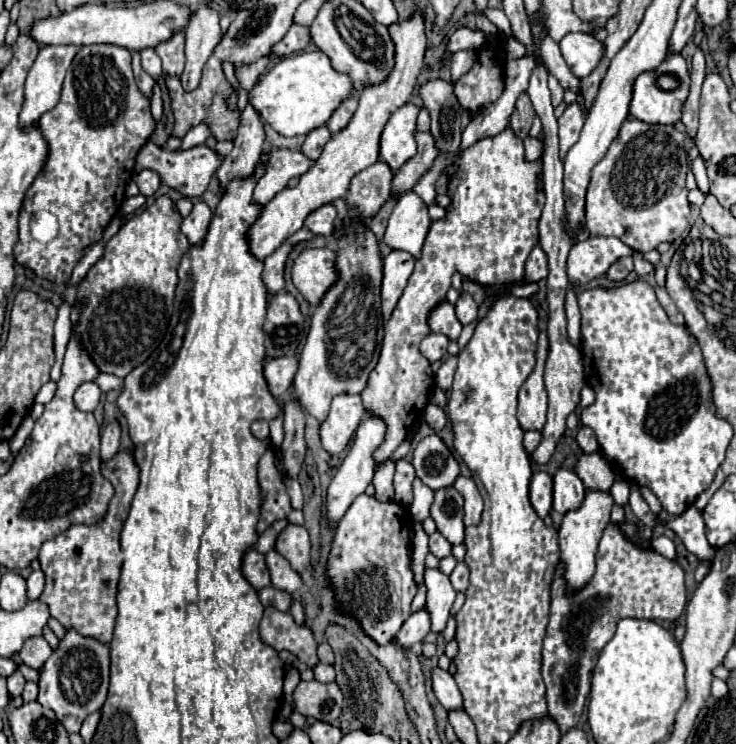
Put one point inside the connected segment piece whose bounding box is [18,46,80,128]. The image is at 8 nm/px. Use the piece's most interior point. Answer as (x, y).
(44, 82)

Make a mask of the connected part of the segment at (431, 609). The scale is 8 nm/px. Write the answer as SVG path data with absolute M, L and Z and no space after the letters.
M426 568L424 584L428 588L426 610L430 614L430 626L432 626L432 632L440 634L446 628L450 608L456 598L456 590L450 586L450 578L434 568Z

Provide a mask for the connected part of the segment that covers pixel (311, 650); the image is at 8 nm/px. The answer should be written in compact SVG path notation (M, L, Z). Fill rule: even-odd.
M266 608L260 622L260 640L274 650L290 650L300 662L310 668L318 664L318 642L314 640L312 630L306 624L298 626L290 612Z

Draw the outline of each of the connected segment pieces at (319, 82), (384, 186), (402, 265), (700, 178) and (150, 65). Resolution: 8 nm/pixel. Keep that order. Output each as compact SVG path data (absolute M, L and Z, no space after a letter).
M314 50L280 60L248 90L248 102L266 124L282 136L292 138L324 126L342 98L352 94L354 86L350 86L350 78L346 78L346 74L338 74L324 52Z
M376 162L352 178L346 204L350 212L374 218L392 190L392 172L386 162Z
M390 252L384 258L384 282L382 282L382 316L384 322L390 318L402 290L408 284L408 278L414 270L414 258L406 252Z
M696 158L696 160L692 160L692 172L694 172L694 178L696 178L696 184L698 184L698 190L700 192L704 192L704 194L708 194L708 176L706 176L706 168L704 168L704 162L702 162L702 158Z
M146 48L140 52L142 56L142 68L152 76L152 78L158 78L162 74L162 62L158 58L158 54L152 50L152 48Z

